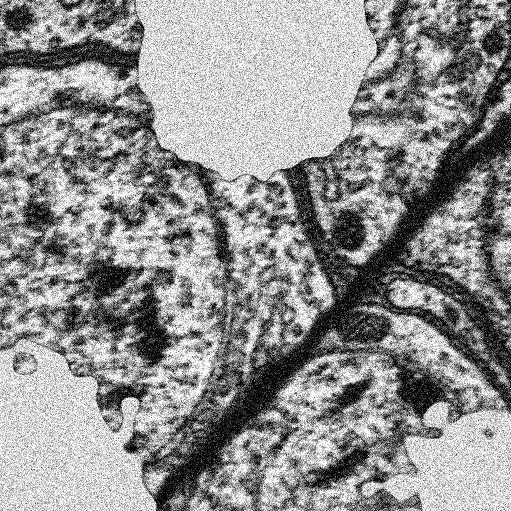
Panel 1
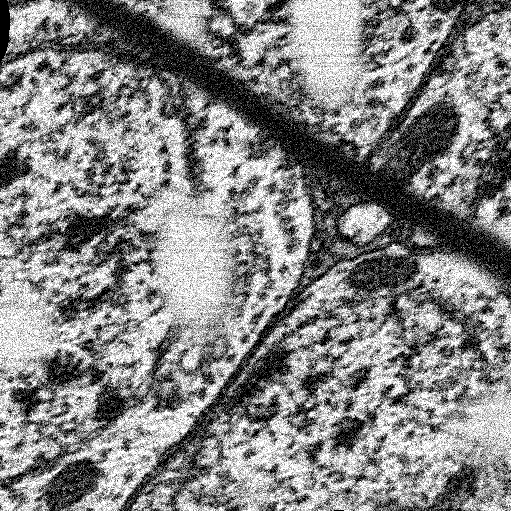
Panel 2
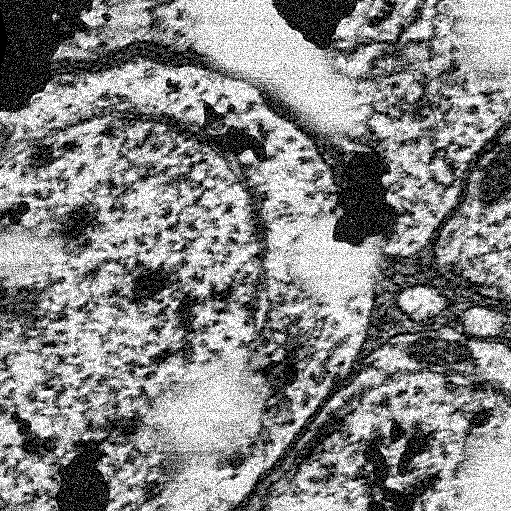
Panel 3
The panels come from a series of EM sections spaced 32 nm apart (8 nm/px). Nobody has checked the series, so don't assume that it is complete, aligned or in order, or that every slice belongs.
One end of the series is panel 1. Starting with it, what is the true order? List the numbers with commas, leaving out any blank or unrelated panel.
1, 3, 2

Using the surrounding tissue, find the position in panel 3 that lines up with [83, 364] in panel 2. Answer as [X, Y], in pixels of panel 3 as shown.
[147, 420]

